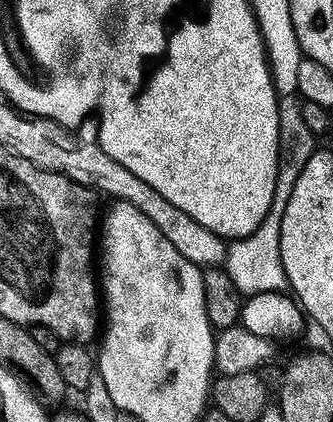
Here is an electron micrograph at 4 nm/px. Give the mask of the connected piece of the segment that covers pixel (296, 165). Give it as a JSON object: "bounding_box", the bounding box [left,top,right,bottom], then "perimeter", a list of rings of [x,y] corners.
{"bounding_box":[224,96,316,298],"perimeter":[[[279,96],[278,170],[276,187],[270,195],[270,213],[260,223],[260,227],[252,231],[252,235],[231,240],[226,250],[224,262],[226,274],[247,298],[260,292],[281,293],[288,285],[284,275],[284,263],[280,263],[280,223],[288,207],[288,199],[292,199],[292,187],[296,187],[296,179],[300,179],[300,171],[304,171],[308,159],[312,159],[316,151],[316,138],[308,123],[304,123],[302,106],[303,102],[297,96]]]}

